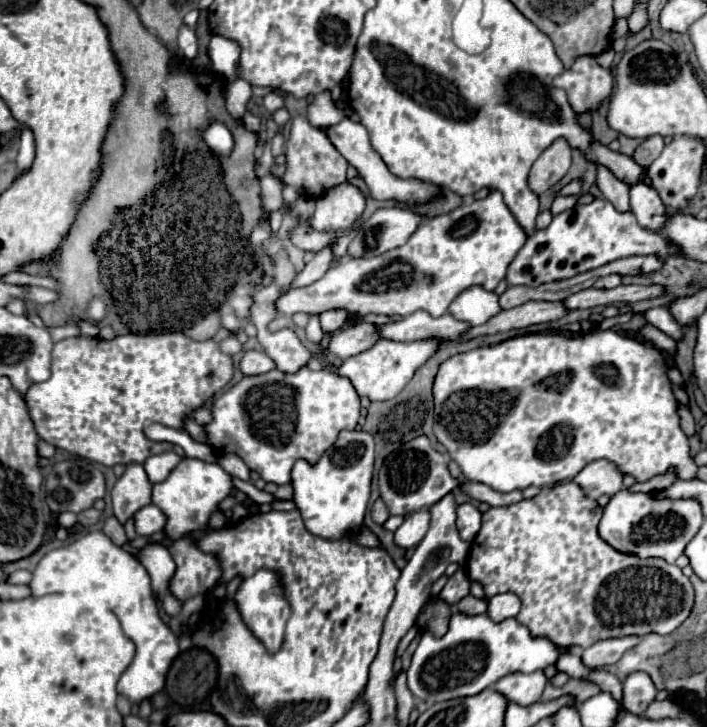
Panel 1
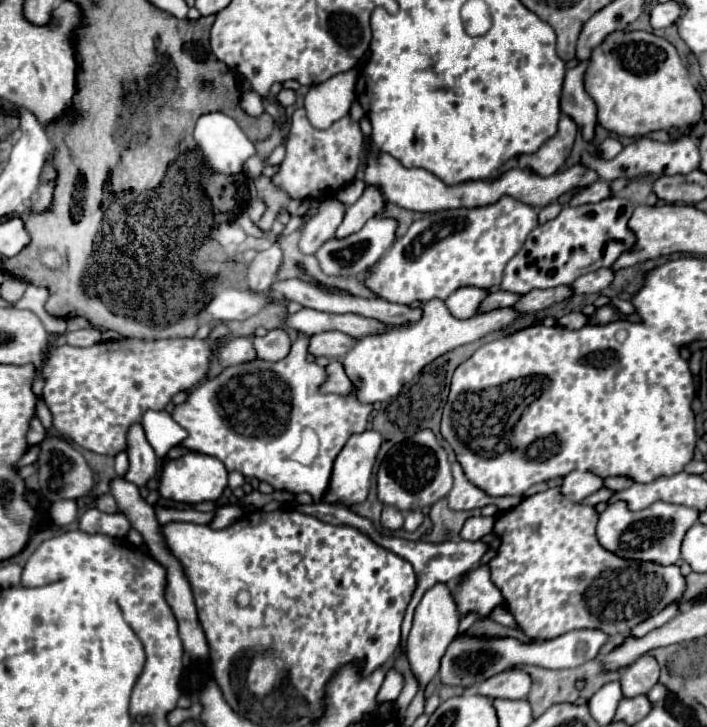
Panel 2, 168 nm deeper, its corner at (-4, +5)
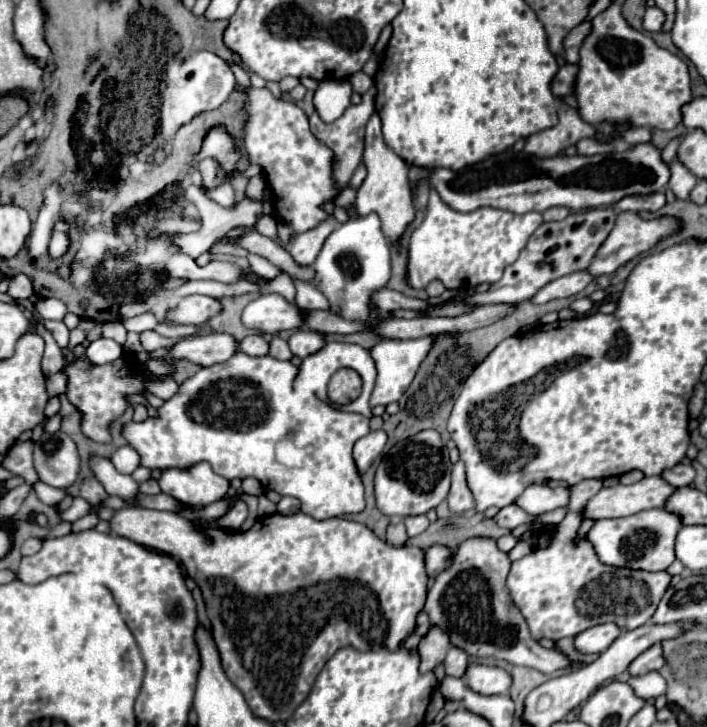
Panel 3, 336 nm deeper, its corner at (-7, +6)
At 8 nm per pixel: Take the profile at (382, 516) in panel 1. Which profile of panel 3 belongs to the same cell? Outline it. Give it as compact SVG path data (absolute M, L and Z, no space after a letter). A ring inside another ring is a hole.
M393 521L393 523L387 527L387 537L385 537L387 545L391 545L391 547L403 547L407 539L409 539L409 537L407 537L405 525L403 525L401 521Z

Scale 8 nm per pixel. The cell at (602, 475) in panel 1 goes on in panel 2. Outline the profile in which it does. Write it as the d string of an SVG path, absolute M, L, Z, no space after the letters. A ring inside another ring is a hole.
M576 470L576 472L568 474L562 482L564 494L574 502L580 502L580 500L588 498L590 494L598 492L602 486L604 486L604 478L600 478L598 474L594 474L590 470L584 470L584 472Z

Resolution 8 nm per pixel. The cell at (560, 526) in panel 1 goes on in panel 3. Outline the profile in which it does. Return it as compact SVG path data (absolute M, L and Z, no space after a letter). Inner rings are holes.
M585 479L573 485L569 489L569 509L573 509L573 513L567 513L567 517L551 533L551 547L537 549L519 561L513 561L507 587L517 609L523 609L529 631L537 641L575 637L601 623L617 623L625 625L625 629L641 627L651 619L665 589L669 587L671 575L665 571L649 573L601 565L587 539L577 545L573 543L573 537L581 527L581 505L585 505L585 501L589 501L589 497L593 497L601 487L601 479Z

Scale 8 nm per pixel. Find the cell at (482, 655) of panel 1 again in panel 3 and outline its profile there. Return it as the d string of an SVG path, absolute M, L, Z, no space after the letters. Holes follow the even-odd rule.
M603 623L597 627L587 629L575 637L575 647L581 653L603 653L621 633L623 629L615 623Z

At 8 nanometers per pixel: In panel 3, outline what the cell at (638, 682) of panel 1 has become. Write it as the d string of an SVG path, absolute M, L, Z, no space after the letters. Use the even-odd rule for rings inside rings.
M653 645L649 647L647 651L643 651L631 665L629 665L629 673L633 677L639 677L639 675L645 675L649 671L659 671L661 667L665 665L665 659L663 659L663 651L661 651L661 645Z

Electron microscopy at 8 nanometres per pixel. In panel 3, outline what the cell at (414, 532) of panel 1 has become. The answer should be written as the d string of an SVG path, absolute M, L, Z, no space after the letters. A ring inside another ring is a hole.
M421 515L421 517L405 517L403 523L407 527L407 535L409 537L415 537L415 535L423 533L429 527L429 519L425 515Z

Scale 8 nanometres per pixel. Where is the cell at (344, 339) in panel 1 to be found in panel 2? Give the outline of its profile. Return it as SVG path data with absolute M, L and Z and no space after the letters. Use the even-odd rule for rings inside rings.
M322 332L314 334L310 342L310 354L314 356L326 356L330 360L342 358L348 354L348 350L354 346L354 338L342 332Z

